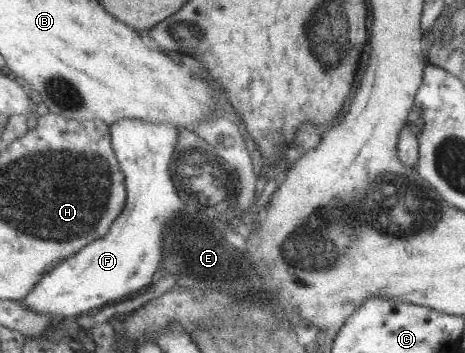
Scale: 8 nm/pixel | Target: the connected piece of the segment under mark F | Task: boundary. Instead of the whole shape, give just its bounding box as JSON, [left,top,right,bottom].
[19,119,187,322]

